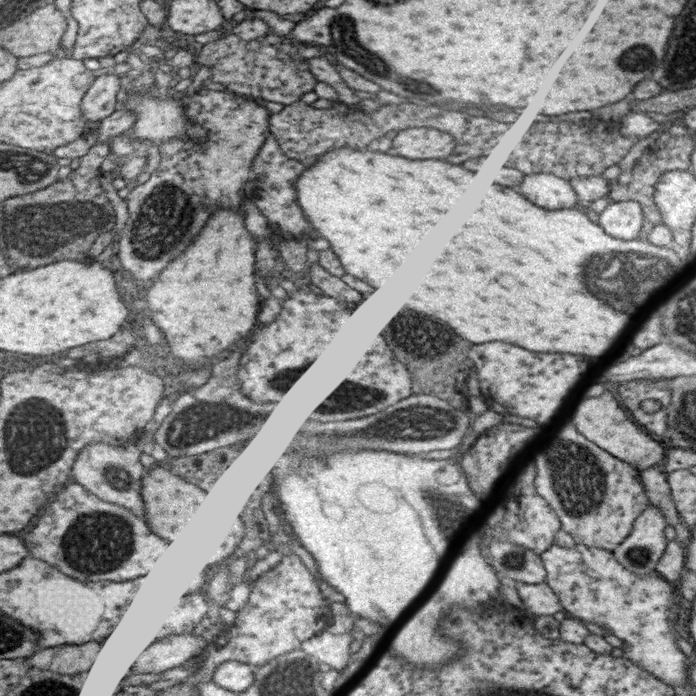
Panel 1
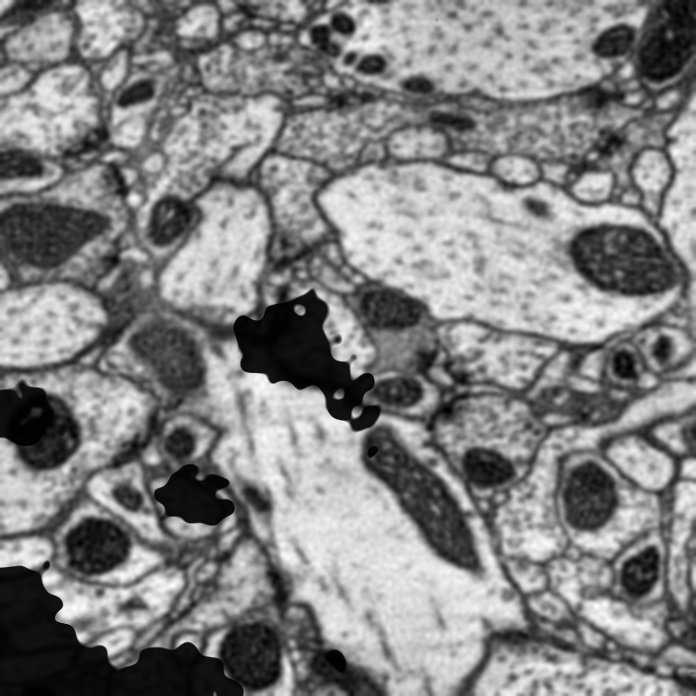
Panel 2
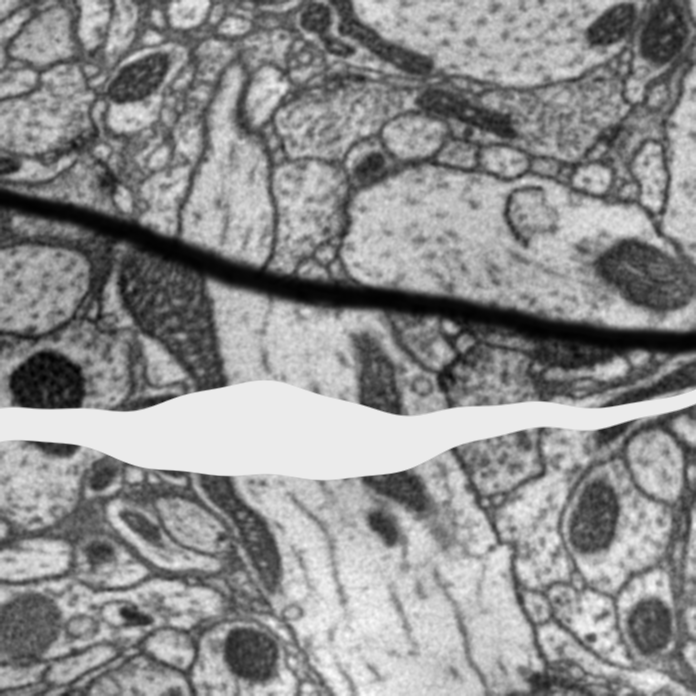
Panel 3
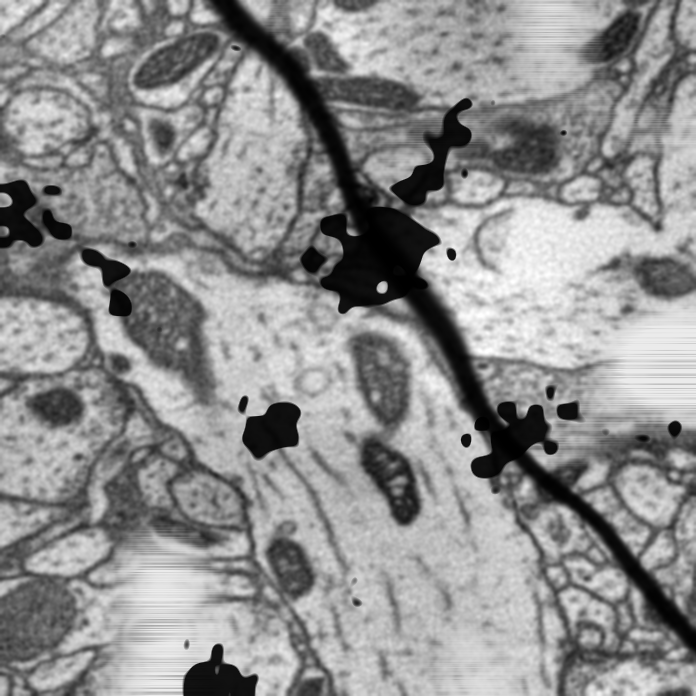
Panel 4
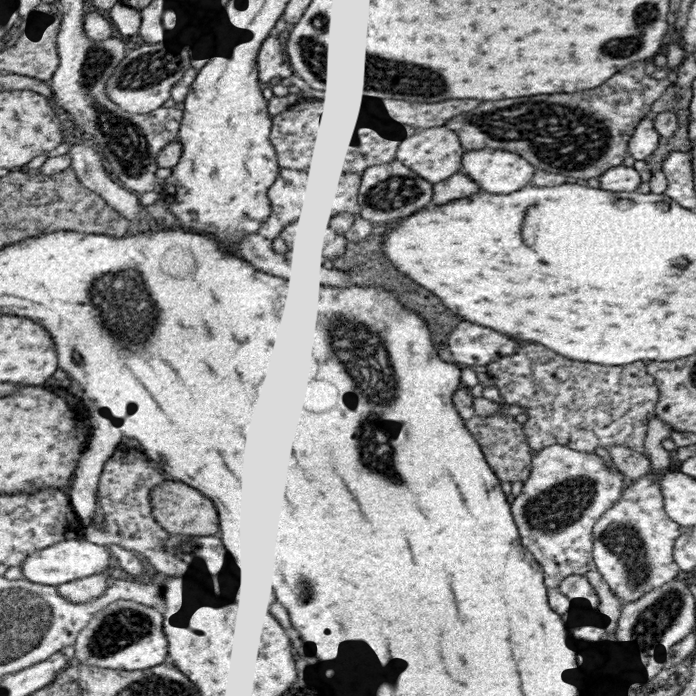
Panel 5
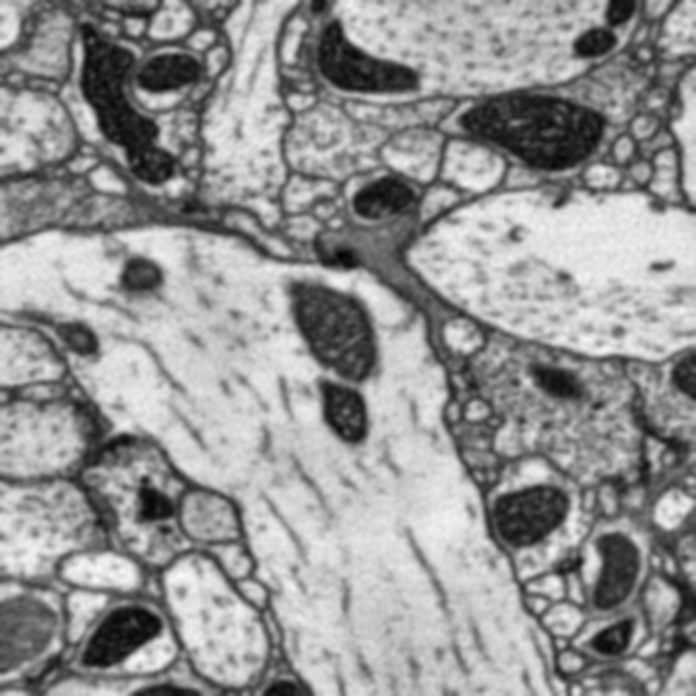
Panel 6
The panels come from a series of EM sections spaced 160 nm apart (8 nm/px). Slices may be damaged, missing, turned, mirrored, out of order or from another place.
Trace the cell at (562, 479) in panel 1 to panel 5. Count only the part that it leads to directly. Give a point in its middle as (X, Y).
(631, 549)

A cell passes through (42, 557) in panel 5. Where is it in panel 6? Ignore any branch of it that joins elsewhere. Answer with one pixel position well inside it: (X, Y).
(109, 569)

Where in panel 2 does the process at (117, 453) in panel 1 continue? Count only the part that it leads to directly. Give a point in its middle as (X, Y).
(121, 488)

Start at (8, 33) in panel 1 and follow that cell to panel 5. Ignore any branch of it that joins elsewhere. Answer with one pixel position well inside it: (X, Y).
(34, 53)

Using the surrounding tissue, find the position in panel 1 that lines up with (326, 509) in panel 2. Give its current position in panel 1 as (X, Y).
(356, 532)

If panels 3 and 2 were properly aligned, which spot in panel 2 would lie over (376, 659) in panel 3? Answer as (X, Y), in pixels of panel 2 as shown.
(374, 647)

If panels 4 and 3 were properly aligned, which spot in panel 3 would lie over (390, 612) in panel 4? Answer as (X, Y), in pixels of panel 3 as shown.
(373, 638)

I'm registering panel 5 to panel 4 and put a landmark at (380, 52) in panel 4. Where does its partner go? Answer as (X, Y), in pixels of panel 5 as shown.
(416, 39)

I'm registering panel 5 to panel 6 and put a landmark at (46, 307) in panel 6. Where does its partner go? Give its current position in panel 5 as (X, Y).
(29, 304)

